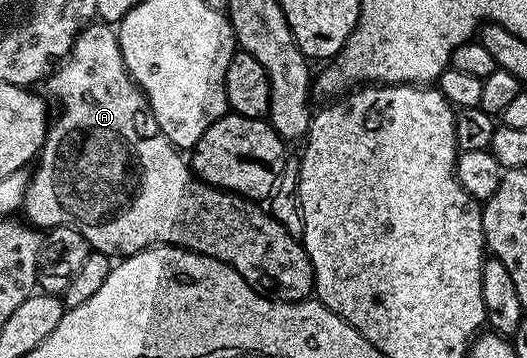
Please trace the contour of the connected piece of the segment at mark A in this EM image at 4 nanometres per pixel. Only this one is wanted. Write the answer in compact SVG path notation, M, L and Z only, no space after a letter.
M92 22L75 37L70 52L63 57L61 63L46 77L47 84L46 95L48 97L56 96L63 113L59 118L50 123L47 130L46 140L43 143L42 150L37 157L35 167L32 171L31 180L27 184L26 198L21 205L26 221L41 230L50 230L56 227L68 227L77 229L78 232L87 239L87 243L97 252L104 252L106 256L112 258L122 258L132 256L146 248L153 248L156 244L172 244L174 248L188 248L191 252L196 252L209 258L217 258L225 262L249 286L253 286L264 296L270 296L277 300L305 300L314 293L315 275L309 254L303 248L302 239L298 235L292 234L281 221L275 219L266 207L260 206L254 200L247 200L239 196L236 192L224 192L222 188L215 188L211 184L206 184L204 180L199 179L191 171L191 165L186 159L181 157L180 149L169 143L165 134L159 131L157 122L153 118L151 108L147 104L147 97L144 96L139 85L131 79L127 72L127 67L123 61L123 55L119 49L119 38L116 29L112 25L102 22Z

